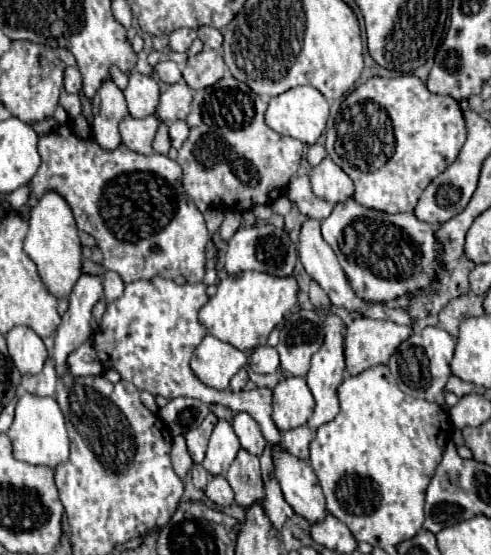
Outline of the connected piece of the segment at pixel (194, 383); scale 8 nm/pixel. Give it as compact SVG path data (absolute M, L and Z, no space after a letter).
M154 277L150 281L128 283L124 295L106 307L100 331L94 333L94 349L104 369L116 369L124 381L134 383L140 391L162 395L166 399L192 397L206 405L218 403L232 411L250 413L270 445L280 443L280 431L272 423L272 389L252 391L218 391L204 385L190 369L190 357L208 329L198 321L198 311L208 303L204 283L176 285L172 279Z

